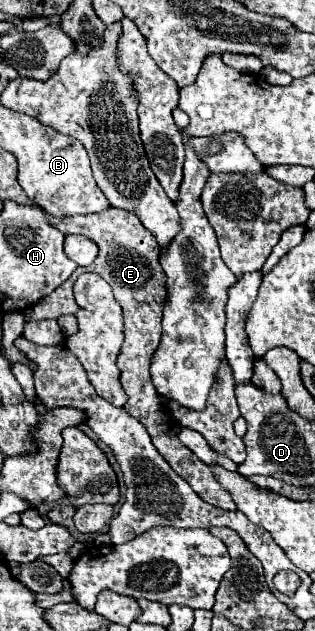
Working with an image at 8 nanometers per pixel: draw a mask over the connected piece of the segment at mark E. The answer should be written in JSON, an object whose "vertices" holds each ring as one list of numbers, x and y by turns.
{"vertices":[[108,207,108,209,104,209,100,213,92,213,92,215,74,215,74,217,46,215,46,217,62,233,86,235,88,239,92,239,98,245,100,251,92,265,88,265,84,269,76,269,72,273,72,277,64,285,60,285,60,289,54,289,48,297,44,297,44,301,38,301,30,309,26,309,24,319,26,321,44,321,44,319,58,319,60,315,66,315,66,313,74,315,78,311,78,305,76,305,74,293,72,293,72,285,74,285,76,277,90,269,92,273,106,279,114,291,114,299,122,307,122,315,124,315,124,343,122,343,122,349,120,349,118,361,116,361,118,369,122,371,120,383,128,395,128,403,124,405,124,409,128,413,132,413,132,417,136,417,148,429,158,453,168,461,168,465,182,479,186,479,186,483,192,485,192,489,206,503,220,507,220,509,234,511,236,505,234,505,230,493,226,493,226,489,222,489,222,485,216,483,208,465,202,463,188,447,184,447,178,441,176,435,180,431,180,423,176,423,176,419,172,415,168,415,168,411,158,403,158,393,150,381,148,367,150,367,150,357,160,343,160,335,162,335,160,321,162,321,162,307,164,307,164,299,166,299,166,277,158,263,160,245,158,245,156,237,152,233,148,233,148,229,144,229,140,219,132,211,124,211,118,207]]}

